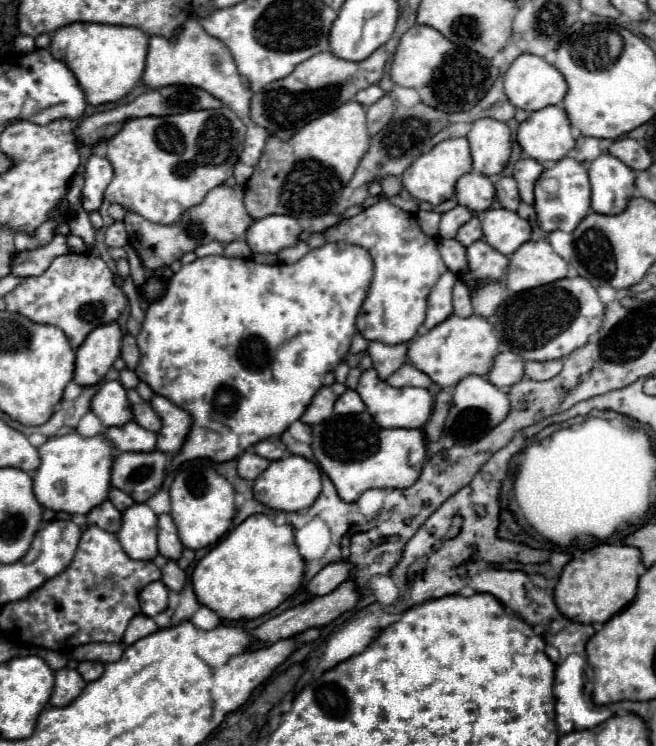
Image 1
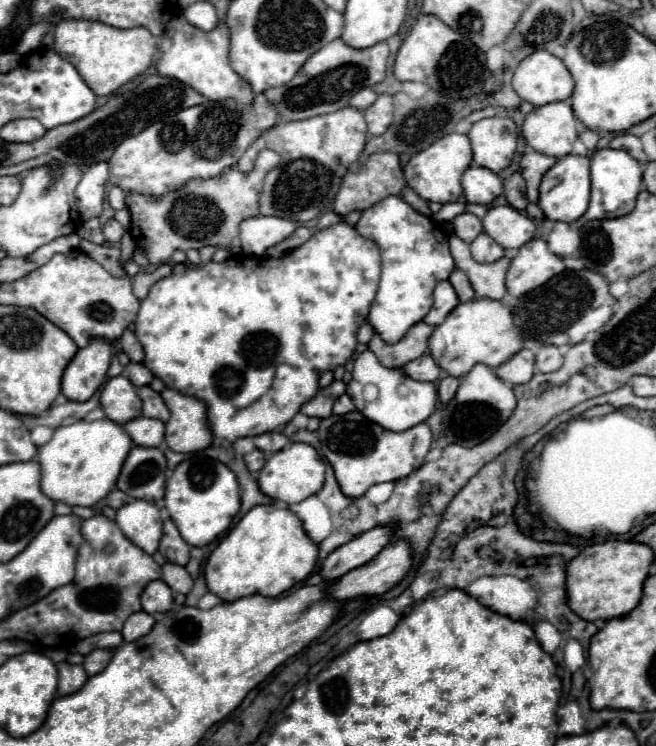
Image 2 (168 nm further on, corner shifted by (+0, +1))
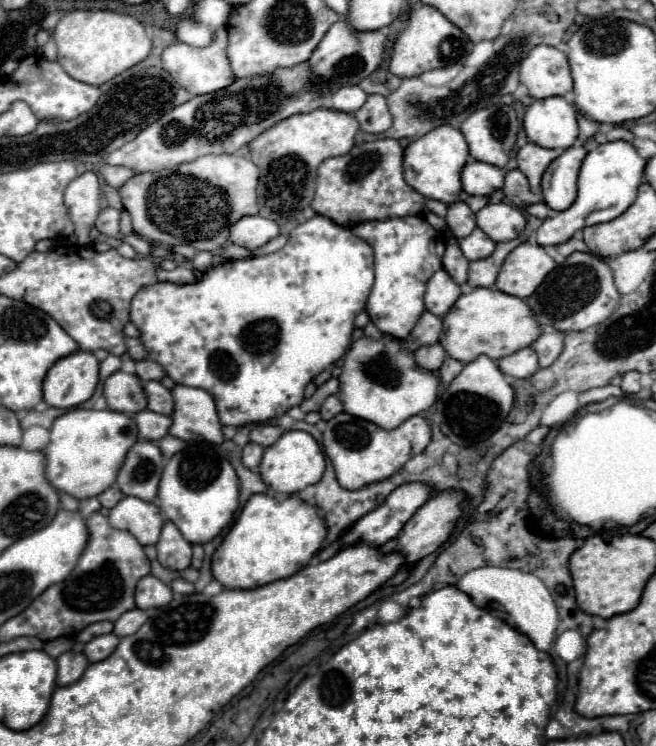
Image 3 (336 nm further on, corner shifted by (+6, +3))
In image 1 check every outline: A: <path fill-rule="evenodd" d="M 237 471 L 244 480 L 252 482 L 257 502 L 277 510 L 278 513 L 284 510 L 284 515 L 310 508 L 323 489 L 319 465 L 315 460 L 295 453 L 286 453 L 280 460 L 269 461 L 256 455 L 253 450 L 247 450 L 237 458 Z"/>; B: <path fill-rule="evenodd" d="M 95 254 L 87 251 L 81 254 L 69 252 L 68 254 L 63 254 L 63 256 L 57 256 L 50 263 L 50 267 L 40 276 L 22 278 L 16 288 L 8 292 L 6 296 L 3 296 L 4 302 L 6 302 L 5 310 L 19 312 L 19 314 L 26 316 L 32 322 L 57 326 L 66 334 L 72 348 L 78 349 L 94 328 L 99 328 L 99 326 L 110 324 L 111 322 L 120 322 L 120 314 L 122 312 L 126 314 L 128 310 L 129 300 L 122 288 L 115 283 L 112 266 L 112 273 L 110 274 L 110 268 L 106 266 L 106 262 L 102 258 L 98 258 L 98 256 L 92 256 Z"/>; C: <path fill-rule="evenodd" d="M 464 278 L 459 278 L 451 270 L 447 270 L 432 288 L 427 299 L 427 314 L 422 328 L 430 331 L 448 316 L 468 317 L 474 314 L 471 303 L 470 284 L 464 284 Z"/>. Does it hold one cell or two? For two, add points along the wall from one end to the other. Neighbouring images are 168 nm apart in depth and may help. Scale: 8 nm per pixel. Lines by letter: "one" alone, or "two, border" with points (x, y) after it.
A: two, border (270, 461), (261, 472), (251, 481)
B: one
C: two, border (460, 278), (452, 286), (453, 313)

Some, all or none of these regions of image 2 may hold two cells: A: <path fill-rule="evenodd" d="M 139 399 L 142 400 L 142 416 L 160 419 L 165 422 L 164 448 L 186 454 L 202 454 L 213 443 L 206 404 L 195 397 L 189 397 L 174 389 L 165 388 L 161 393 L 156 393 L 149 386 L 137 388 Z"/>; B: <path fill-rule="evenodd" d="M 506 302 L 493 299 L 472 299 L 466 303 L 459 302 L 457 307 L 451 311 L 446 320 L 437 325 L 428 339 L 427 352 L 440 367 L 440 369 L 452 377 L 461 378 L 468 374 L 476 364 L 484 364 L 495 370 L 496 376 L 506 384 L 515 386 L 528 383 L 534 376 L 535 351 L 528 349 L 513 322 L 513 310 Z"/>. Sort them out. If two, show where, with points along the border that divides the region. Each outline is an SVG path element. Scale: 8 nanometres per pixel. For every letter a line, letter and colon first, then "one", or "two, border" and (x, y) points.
A: two, border (160, 393), (161, 399), (169, 410), (169, 418), (166, 422)
B: two, border (525, 344), (510, 357), (495, 370)

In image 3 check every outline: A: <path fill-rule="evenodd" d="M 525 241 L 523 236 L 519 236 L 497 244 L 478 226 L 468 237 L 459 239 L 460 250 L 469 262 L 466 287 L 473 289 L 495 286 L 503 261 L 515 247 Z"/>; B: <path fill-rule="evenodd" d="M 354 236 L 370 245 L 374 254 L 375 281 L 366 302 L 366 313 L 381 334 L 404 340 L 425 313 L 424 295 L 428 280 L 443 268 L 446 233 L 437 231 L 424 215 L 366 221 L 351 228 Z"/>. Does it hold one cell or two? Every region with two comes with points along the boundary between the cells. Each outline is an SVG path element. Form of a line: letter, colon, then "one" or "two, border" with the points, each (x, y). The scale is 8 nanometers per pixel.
A: two, border (496, 243), (488, 256), (469, 262)
B: one

